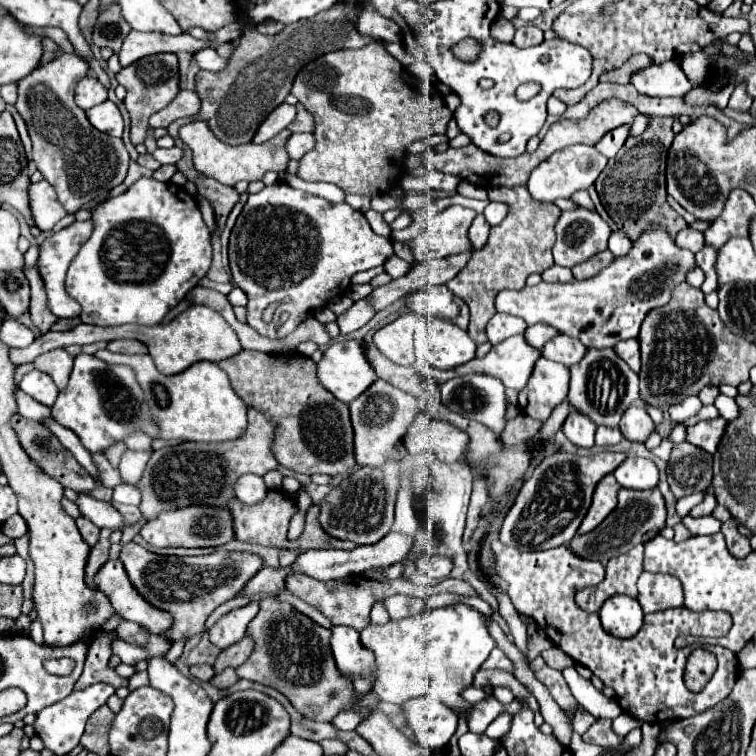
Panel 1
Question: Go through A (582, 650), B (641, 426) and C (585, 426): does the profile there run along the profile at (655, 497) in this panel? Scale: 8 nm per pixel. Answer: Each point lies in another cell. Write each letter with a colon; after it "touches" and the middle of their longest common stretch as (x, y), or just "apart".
A: touches (582, 557)
B: apart
C: apart

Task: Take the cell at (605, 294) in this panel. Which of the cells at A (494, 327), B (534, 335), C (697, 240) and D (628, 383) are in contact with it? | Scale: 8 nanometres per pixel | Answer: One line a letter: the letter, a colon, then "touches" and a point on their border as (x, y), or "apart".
A: touches (513, 315)
B: touches (546, 324)
C: touches (683, 247)
D: touches (600, 348)

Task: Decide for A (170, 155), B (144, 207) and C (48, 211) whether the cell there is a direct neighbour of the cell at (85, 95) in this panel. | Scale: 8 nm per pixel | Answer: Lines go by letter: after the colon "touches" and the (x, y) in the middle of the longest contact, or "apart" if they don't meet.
A: apart
B: apart
C: apart

